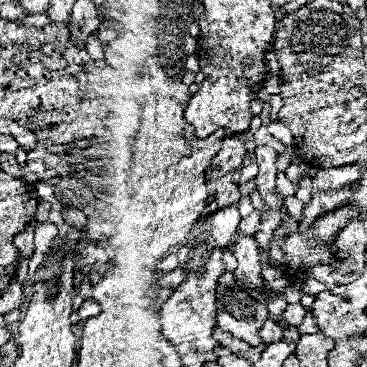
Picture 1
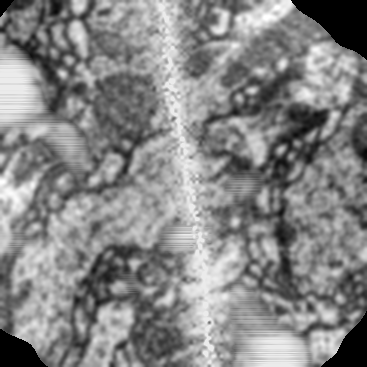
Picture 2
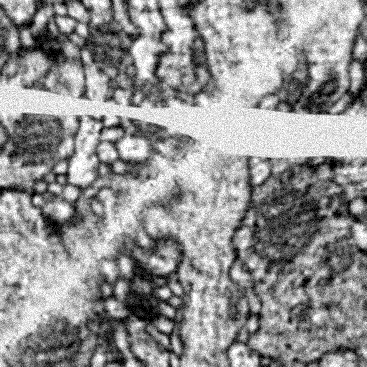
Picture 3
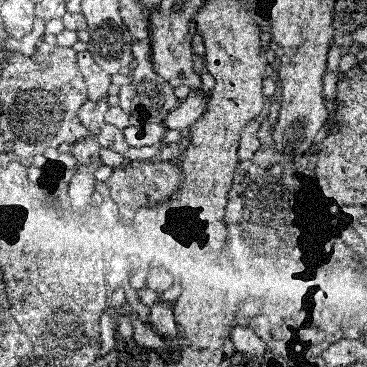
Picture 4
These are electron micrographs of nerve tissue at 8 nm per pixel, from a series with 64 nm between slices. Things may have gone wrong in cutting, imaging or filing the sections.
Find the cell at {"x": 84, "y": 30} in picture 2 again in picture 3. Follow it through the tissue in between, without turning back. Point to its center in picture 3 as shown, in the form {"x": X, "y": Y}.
{"x": 366, "y": 239}

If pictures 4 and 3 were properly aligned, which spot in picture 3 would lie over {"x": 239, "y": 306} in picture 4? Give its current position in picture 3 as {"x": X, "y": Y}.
{"x": 234, "y": 327}

